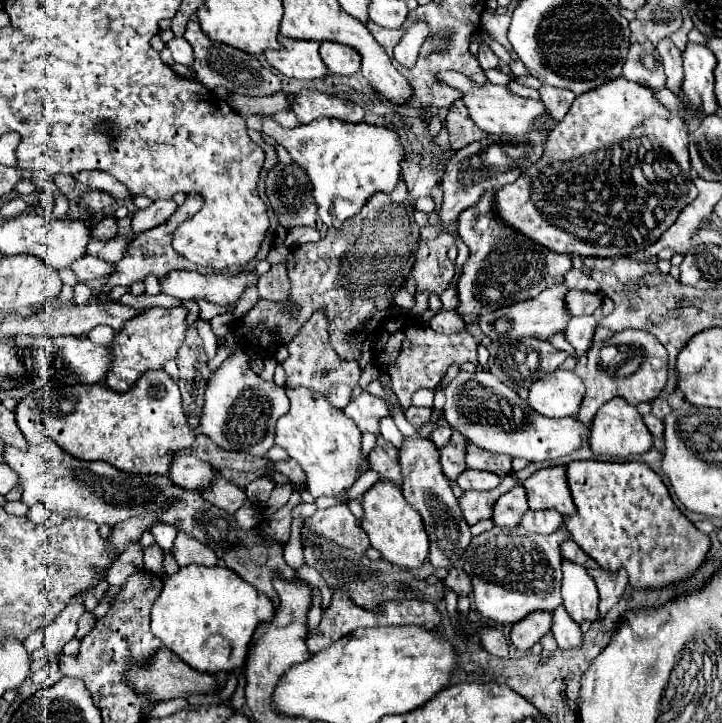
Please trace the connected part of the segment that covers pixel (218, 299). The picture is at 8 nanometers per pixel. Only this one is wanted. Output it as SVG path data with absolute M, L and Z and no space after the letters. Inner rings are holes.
M175 270L159 282L163 294L179 300L207 300L221 306L233 306L245 288L257 284L257 276L255 272L229 276L221 272L199 274L193 270Z

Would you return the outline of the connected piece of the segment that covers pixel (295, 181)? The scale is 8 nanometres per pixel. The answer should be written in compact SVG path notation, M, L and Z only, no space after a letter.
M281 162L267 176L267 196L279 218L279 224L285 228L293 226L313 226L323 228L317 206L313 206L313 194L309 192L309 180L297 164L283 166Z

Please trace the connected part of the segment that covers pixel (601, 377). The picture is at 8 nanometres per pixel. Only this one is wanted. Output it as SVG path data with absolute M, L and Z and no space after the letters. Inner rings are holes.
M623 330L599 344L593 344L583 356L579 356L575 374L585 384L585 396L575 418L589 426L595 412L611 398L619 396L633 406L655 400L667 382L667 352L661 342L653 338L653 334L641 330ZM603 348L607 348L607 360L601 356Z

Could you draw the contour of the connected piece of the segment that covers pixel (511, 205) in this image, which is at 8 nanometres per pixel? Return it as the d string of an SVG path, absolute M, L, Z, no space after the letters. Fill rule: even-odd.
M621 78L577 96L567 116L549 134L541 160L525 170L517 182L497 190L493 204L495 216L517 234L559 254L615 258L643 252L657 242L677 220L681 208L697 198L697 188L689 178L689 132L681 116L667 114L653 98L645 102L643 98L637 98L633 102L633 96L653 96L653 92Z

